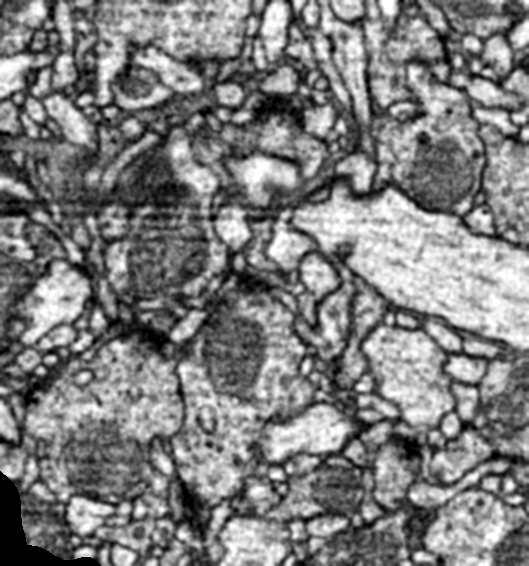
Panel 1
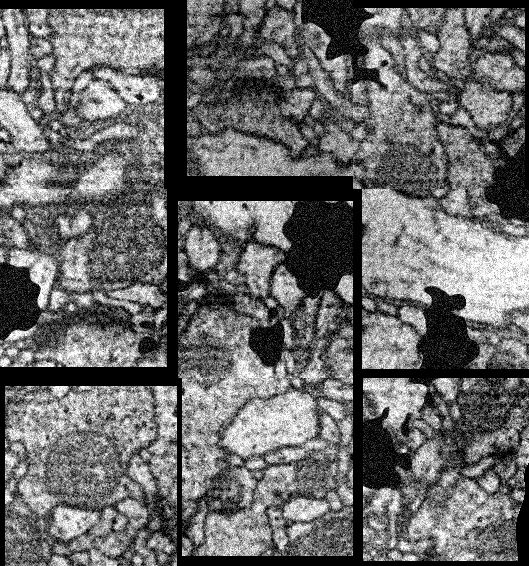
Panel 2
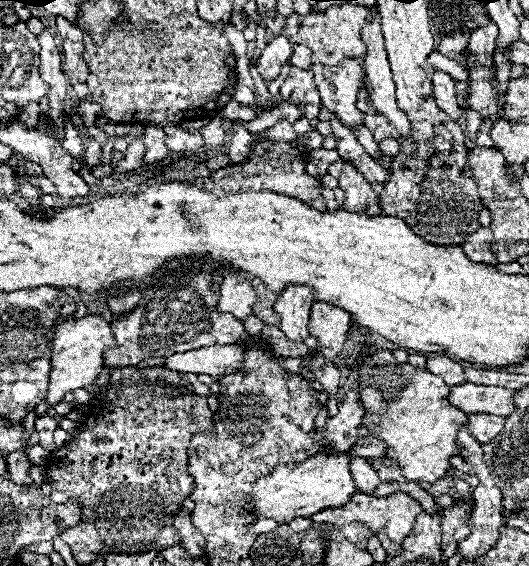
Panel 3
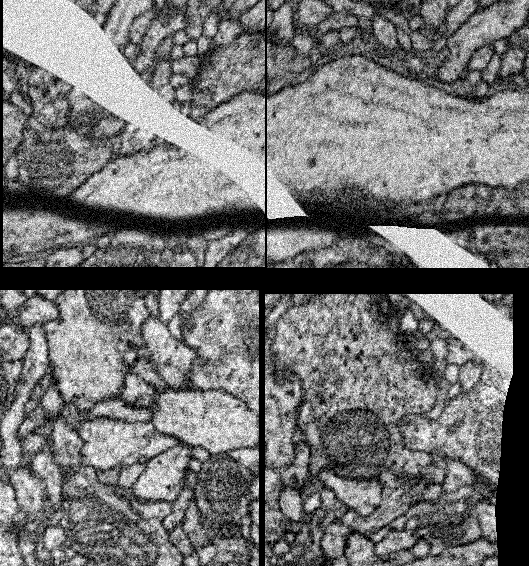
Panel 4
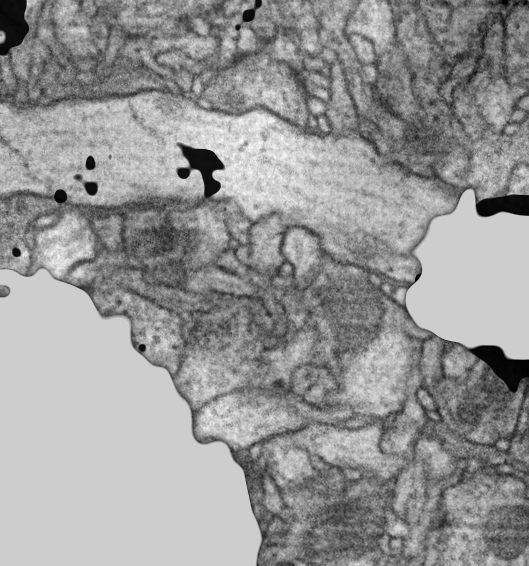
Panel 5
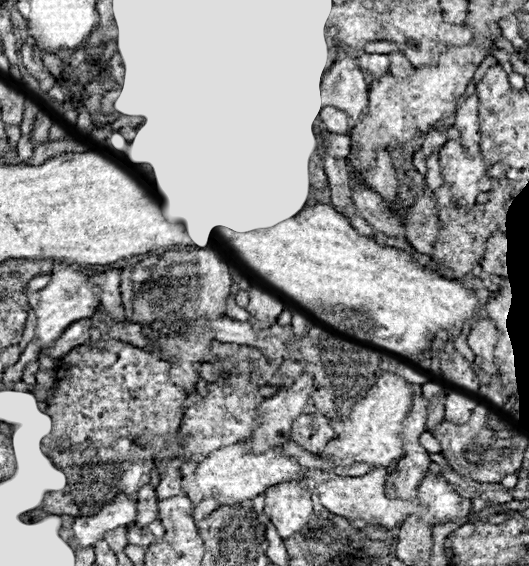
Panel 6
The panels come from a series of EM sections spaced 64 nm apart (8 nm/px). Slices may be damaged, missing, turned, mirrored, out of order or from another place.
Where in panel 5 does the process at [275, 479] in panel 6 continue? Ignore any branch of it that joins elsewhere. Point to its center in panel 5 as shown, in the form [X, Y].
[239, 421]

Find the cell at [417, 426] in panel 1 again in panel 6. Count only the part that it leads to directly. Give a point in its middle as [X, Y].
[355, 388]

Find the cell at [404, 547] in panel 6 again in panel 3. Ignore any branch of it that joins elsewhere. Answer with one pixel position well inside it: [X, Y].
[457, 523]

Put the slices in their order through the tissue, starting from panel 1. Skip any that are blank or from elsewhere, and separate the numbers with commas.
1, 2, 3, 4, 5, 6

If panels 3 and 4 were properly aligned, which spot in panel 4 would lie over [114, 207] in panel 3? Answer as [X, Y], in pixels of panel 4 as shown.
[406, 95]

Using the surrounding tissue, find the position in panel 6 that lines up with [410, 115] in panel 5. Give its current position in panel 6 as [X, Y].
[384, 187]

